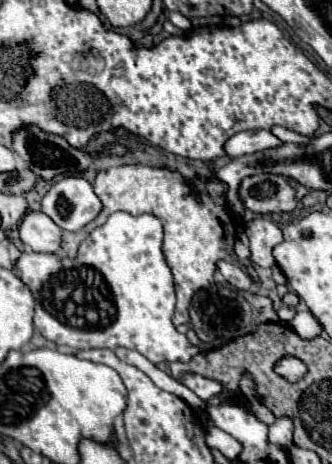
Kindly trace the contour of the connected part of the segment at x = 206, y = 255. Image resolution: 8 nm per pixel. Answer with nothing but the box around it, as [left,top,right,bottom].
[62,165,234,325]

